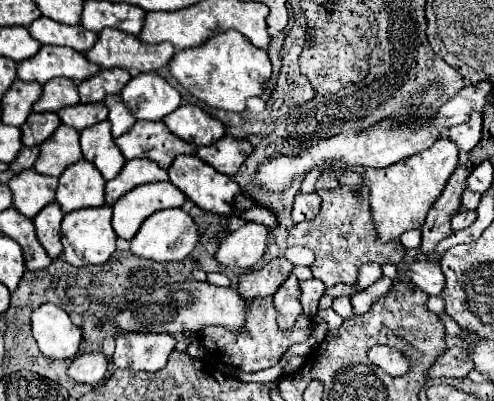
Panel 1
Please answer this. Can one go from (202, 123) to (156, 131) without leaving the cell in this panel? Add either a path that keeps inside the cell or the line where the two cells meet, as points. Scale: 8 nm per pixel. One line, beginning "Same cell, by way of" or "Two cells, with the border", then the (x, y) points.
Two cells, with the border (163, 121), (173, 135), (176, 135), (178, 136), (178, 138), (184, 140), (184, 142), (190, 142), (190, 144), (193, 144), (195, 147), (197, 147)

